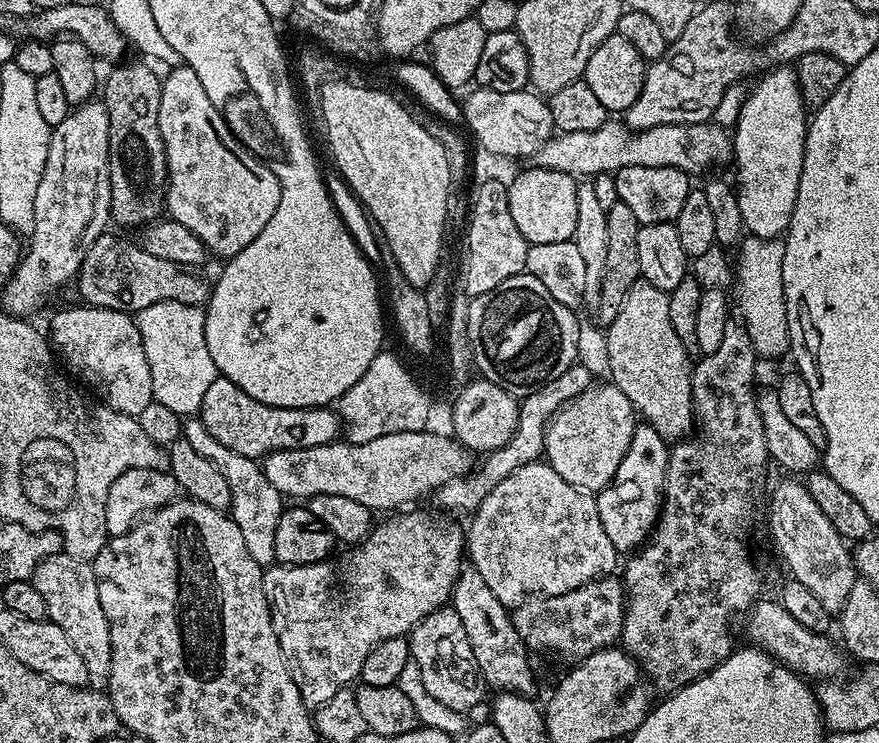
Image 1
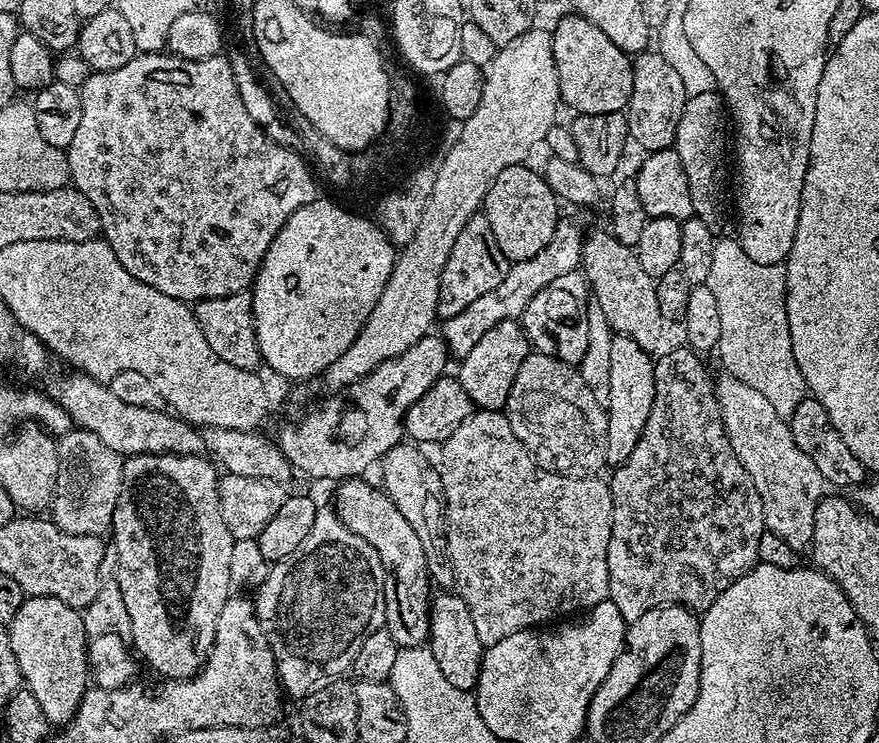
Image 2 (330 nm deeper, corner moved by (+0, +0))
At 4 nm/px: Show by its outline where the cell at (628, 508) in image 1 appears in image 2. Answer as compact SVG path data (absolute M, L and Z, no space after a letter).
M613 335L610 342L610 394L606 411L606 461L618 466L630 458L642 430L646 430L646 418L650 418L650 406L654 406L654 370L656 365L649 349L638 346L634 338Z

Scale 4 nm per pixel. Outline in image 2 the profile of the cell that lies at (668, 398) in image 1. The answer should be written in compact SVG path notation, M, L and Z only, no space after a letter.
M589 231L584 238L580 268L588 281L591 299L598 302L606 322L610 322L613 333L634 338L638 346L655 350L664 336L666 322L662 310L658 310L656 280L638 262L635 248L618 242L611 231Z

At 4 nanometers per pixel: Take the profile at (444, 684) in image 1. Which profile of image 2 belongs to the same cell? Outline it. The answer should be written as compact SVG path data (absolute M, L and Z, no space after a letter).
M349 478L339 485L334 511L336 517L358 538L370 542L382 562L384 571L384 622L399 648L418 648L428 639L430 630L430 577L426 550L414 534L414 526L402 518L398 506L379 487L367 484L364 478Z

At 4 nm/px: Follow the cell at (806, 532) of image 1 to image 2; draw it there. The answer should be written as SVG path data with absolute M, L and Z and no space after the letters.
M722 372L715 379L723 426L731 449L742 462L762 498L762 514L767 531L778 534L796 552L811 549L814 538L814 514L826 495L826 485L818 466L798 450L787 419L758 390L733 375Z

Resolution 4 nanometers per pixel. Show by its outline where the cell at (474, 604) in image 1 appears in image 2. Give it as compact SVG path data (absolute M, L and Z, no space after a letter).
M412 442L395 444L379 461L378 468L384 471L382 491L398 506L402 518L414 526L414 534L422 541L422 550L426 550L428 574L437 589L448 590L454 585L454 574L448 564L448 551L444 537L444 491L440 469L424 457L425 449Z

